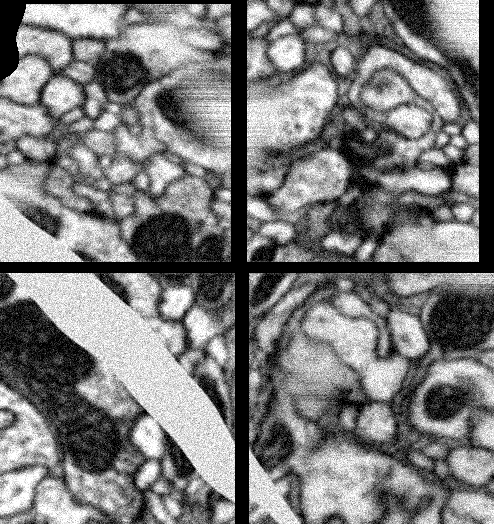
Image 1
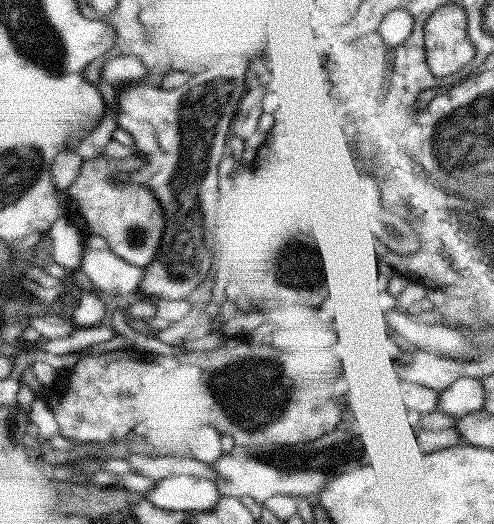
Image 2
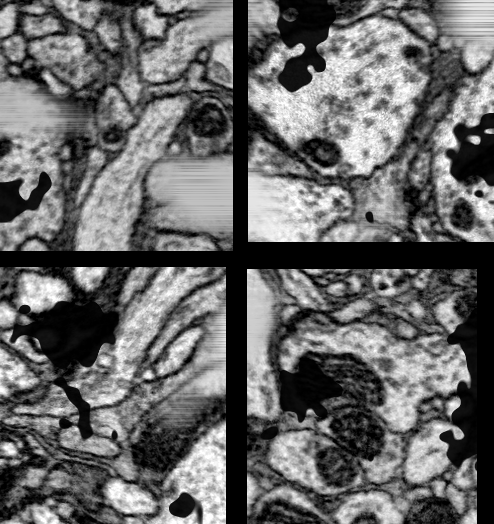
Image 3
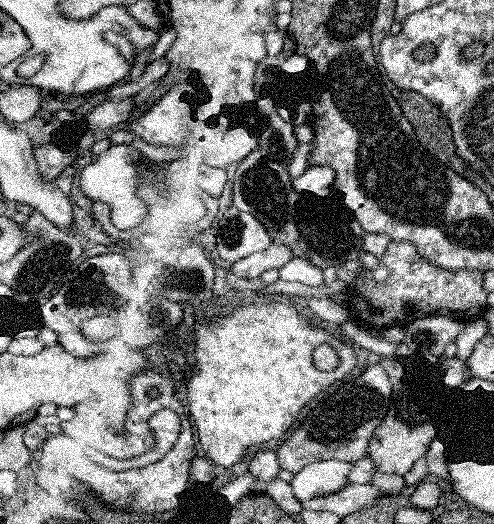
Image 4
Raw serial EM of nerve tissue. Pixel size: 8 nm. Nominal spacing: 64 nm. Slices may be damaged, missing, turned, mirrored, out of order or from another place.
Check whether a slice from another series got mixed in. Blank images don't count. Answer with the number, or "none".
3

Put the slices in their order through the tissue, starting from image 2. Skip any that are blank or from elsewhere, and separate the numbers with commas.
2, 1, 4

